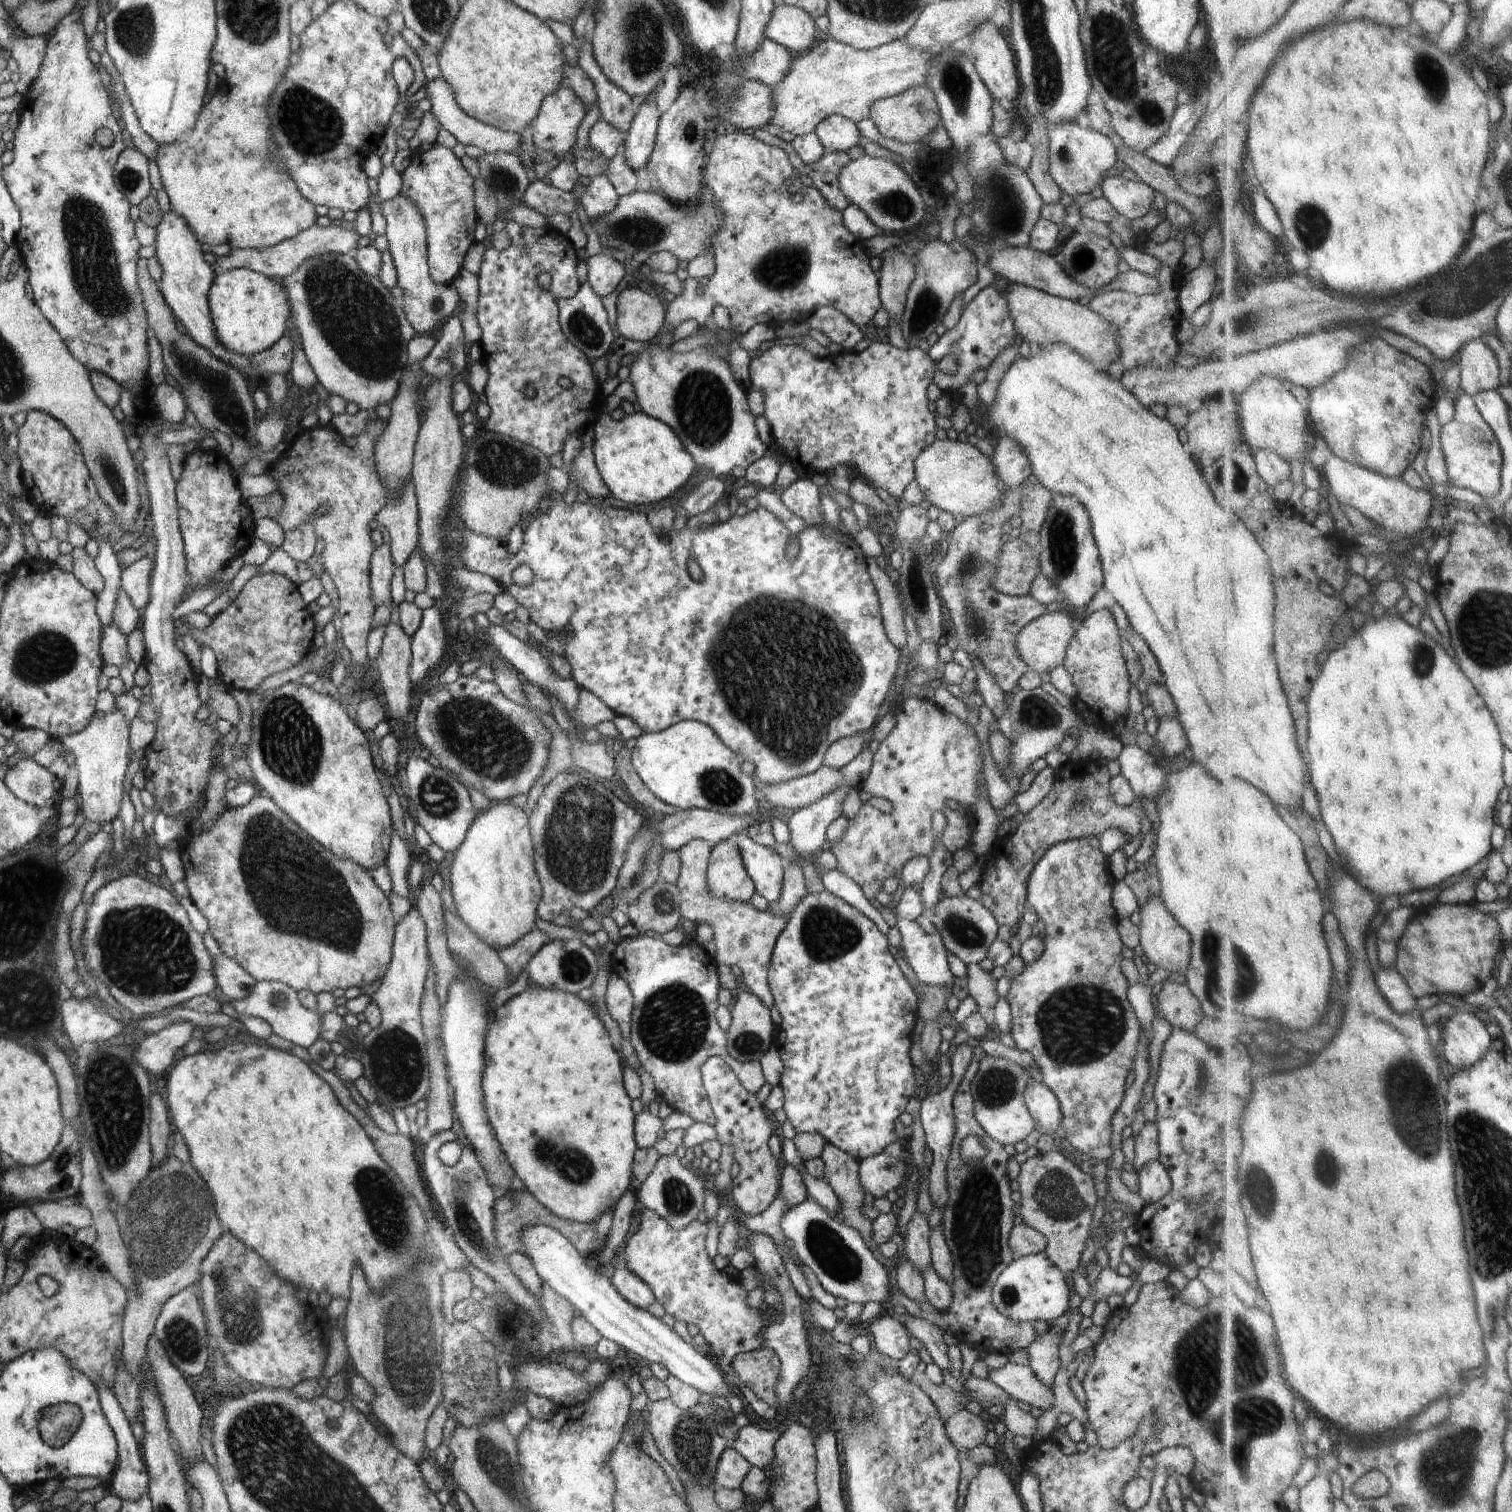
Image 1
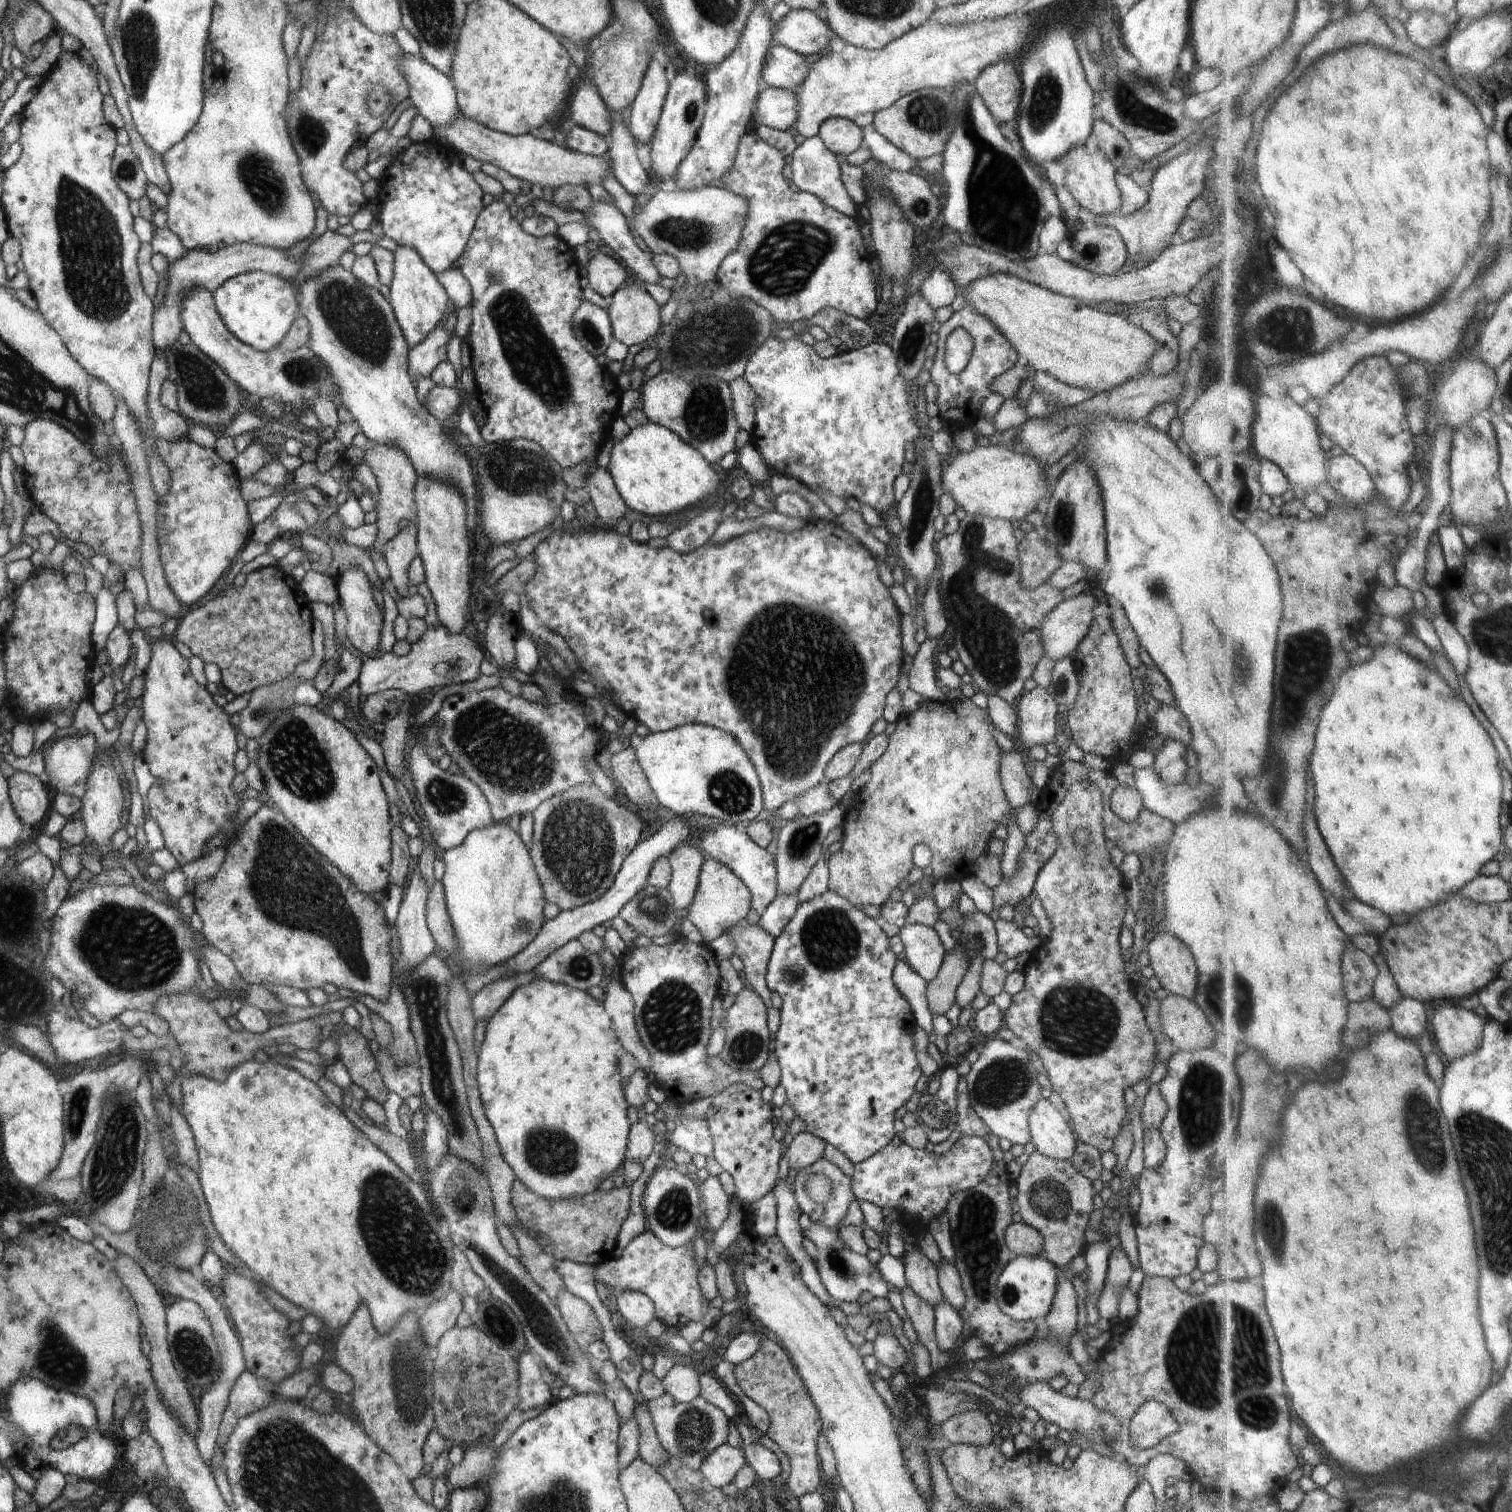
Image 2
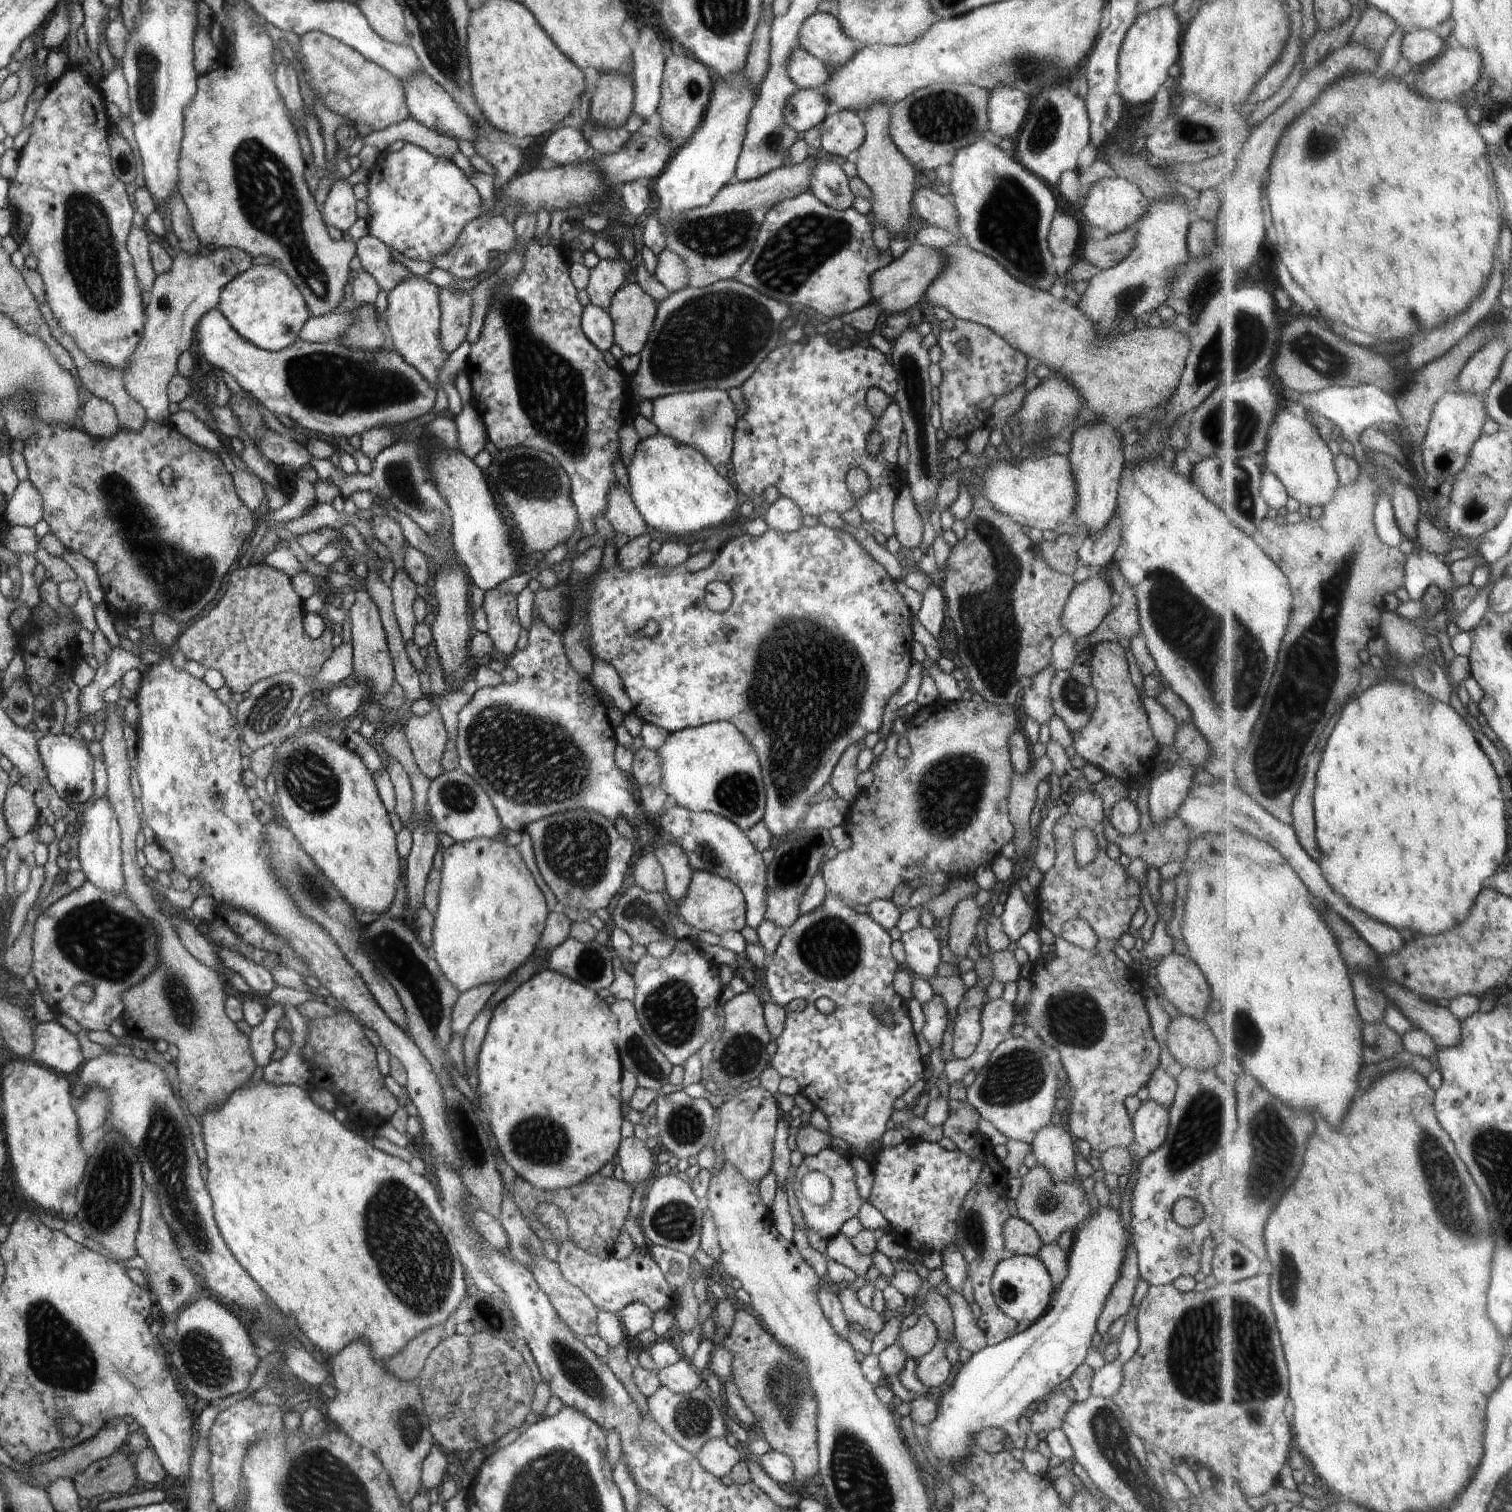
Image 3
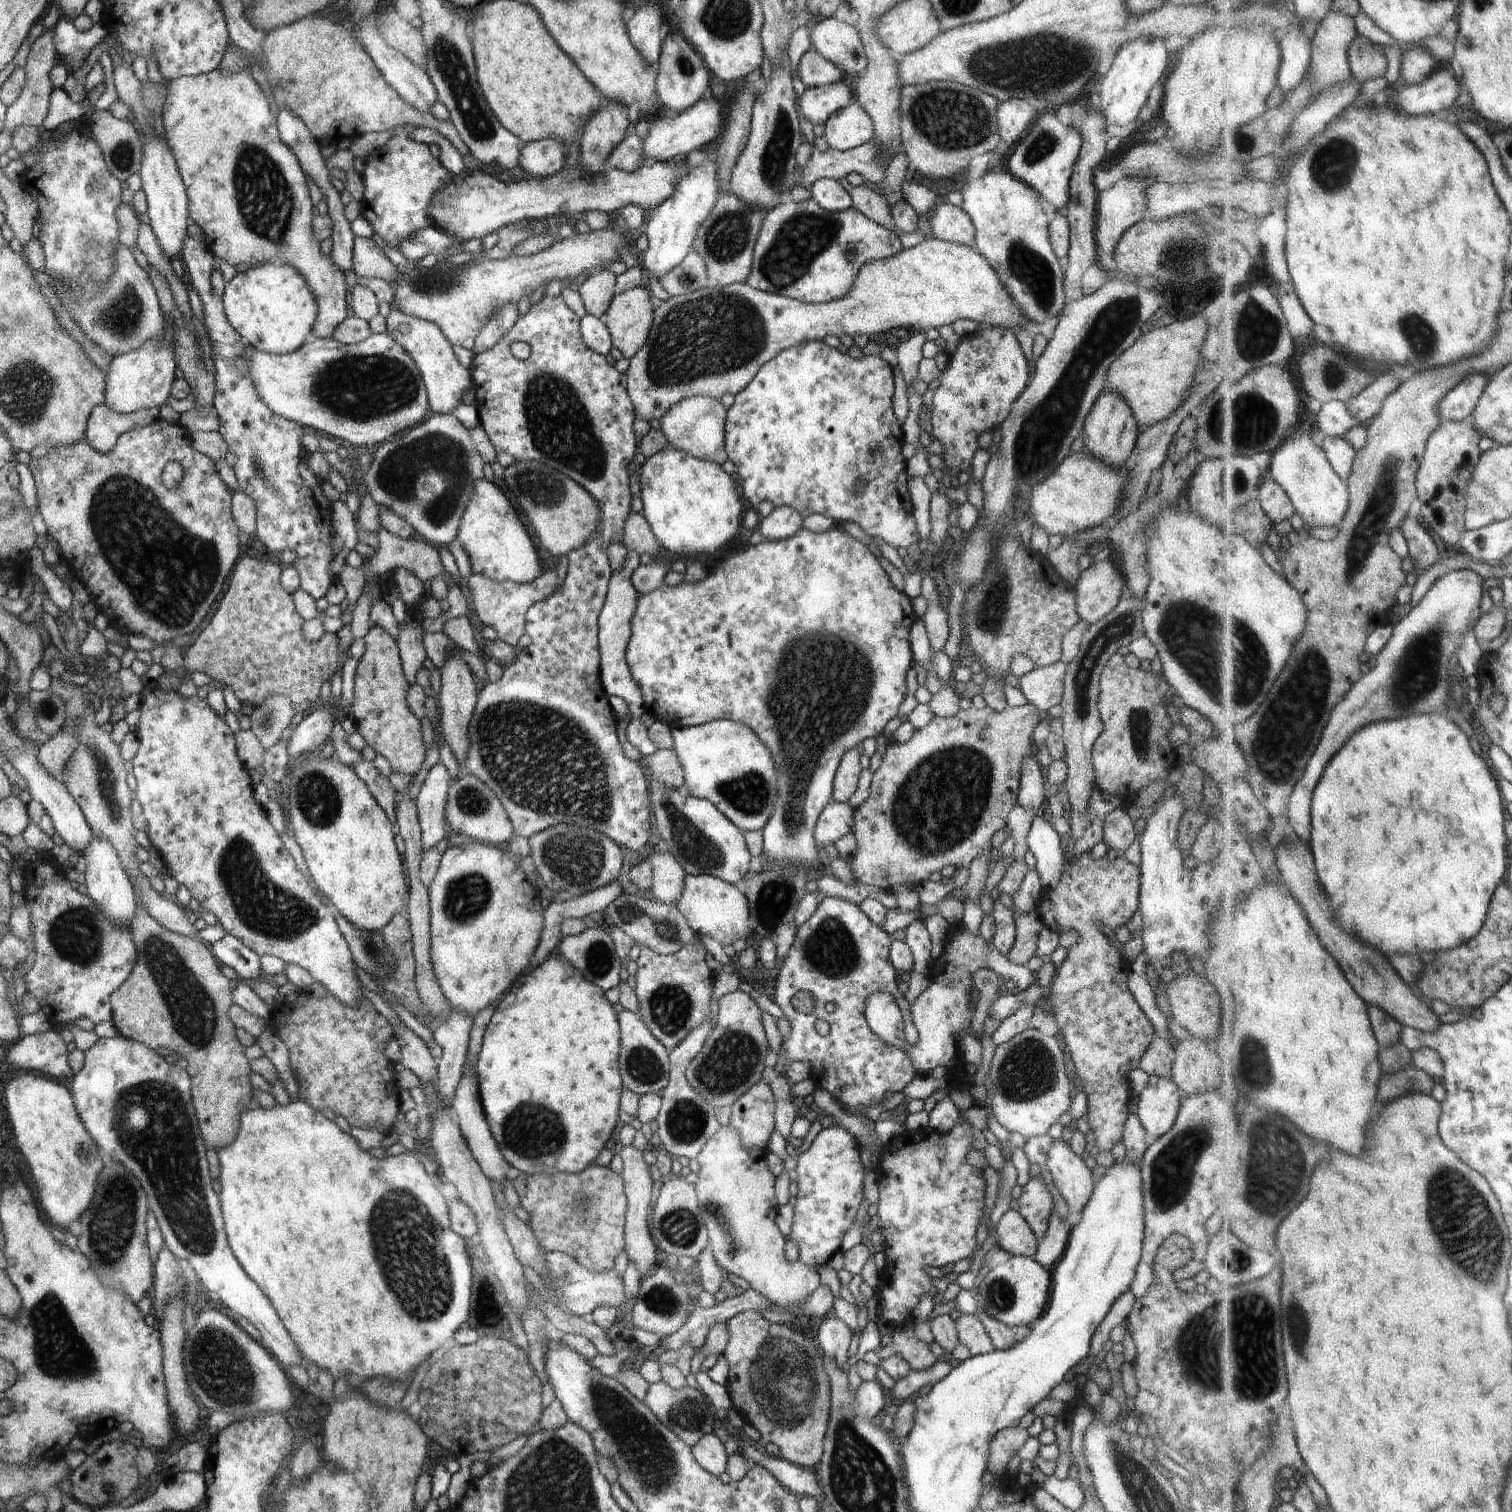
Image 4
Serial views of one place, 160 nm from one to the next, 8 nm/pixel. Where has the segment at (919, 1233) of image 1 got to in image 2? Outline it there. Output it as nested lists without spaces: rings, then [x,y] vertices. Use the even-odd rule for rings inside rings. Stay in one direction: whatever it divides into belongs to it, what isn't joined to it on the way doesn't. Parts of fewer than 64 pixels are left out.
[[[920,1248],[905,1254],[902,1259],[905,1264],[905,1277],[911,1291],[932,1308],[937,1307],[943,1301],[937,1266],[923,1254]]]

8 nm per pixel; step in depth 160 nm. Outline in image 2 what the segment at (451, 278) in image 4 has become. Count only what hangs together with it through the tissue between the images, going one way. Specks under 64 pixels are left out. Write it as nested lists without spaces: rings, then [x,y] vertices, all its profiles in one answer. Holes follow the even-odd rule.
[[[437,324],[436,328],[420,343],[408,351],[409,375],[415,384],[418,376],[429,377],[437,364],[446,361],[446,346],[452,337],[445,324]]]

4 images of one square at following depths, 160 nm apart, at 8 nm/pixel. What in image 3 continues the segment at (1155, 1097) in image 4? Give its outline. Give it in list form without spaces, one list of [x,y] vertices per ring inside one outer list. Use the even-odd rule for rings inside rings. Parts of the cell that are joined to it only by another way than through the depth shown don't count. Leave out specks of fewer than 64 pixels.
[[[1154,1100],[1142,1101],[1132,1118],[1135,1143],[1144,1154],[1158,1152],[1167,1138],[1169,1108]]]

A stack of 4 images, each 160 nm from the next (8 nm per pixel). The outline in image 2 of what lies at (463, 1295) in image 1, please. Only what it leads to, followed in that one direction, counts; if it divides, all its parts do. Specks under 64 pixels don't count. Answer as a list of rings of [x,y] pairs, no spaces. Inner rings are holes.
[[[455,1288],[448,1291],[448,1294],[442,1300],[432,1303],[417,1320],[419,1324],[419,1332],[421,1333],[421,1340],[429,1349],[434,1349],[438,1344],[440,1337],[452,1328],[457,1326],[458,1315],[462,1312],[462,1298]]]

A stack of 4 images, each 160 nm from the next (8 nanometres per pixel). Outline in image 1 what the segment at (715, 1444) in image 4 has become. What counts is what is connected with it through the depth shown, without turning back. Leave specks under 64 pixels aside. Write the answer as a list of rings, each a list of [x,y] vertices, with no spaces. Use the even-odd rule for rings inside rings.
[[[726,1447],[715,1470],[714,1487],[740,1489],[751,1468],[751,1464],[736,1449]]]

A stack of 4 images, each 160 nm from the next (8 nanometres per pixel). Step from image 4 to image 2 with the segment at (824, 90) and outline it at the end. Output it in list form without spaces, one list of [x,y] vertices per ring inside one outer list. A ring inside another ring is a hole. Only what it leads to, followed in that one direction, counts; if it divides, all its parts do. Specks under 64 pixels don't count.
[[[763,86],[755,102],[753,126],[764,125],[787,131],[797,121],[798,103],[794,91]]]

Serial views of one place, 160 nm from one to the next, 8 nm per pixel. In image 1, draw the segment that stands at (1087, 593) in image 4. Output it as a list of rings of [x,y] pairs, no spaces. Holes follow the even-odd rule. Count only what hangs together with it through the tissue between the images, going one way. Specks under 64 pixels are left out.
[[[1063,607],[1053,613],[1044,613],[1020,631],[1016,639],[1017,653],[1031,670],[1038,674],[1045,674],[1063,664],[1068,645],[1075,635],[1078,623],[1072,617],[1072,611]]]

